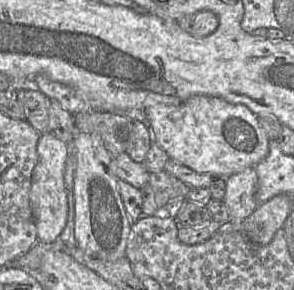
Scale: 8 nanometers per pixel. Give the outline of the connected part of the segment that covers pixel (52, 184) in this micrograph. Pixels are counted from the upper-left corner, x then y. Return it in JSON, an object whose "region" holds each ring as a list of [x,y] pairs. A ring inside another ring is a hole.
{"region":[[[52,132],[40,135],[37,145],[37,162],[32,173],[30,204],[34,216],[38,240],[52,243],[59,239],[68,215],[67,190],[64,171],[68,156],[68,145]]]}

